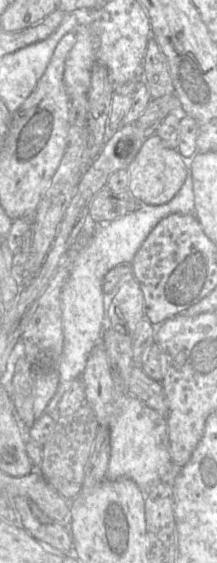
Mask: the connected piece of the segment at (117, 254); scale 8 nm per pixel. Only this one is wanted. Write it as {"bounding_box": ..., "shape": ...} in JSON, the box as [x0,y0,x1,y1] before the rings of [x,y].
{"bounding_box":[45,168,195,416],"shape":[[[191,168],[179,192],[166,204],[141,204],[137,211],[128,213],[111,222],[98,224],[93,235],[75,259],[69,277],[61,292],[64,345],[57,371],[58,388],[46,406],[45,412],[57,416],[57,406],[73,381],[80,378],[86,368],[92,350],[101,340],[104,329],[103,278],[108,271],[120,264],[131,264],[135,254],[154,227],[171,214],[195,214]]]}

